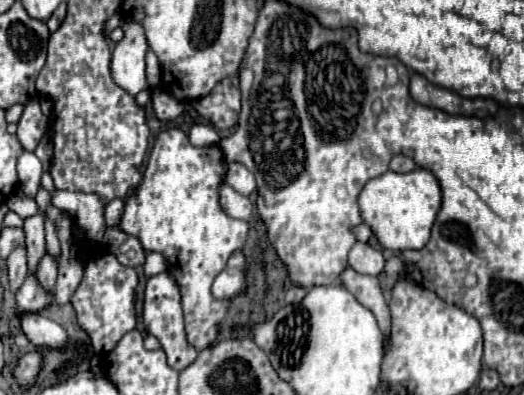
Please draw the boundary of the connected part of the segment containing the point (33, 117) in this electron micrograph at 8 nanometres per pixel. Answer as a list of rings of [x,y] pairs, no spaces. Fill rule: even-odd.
[[[33,97],[25,105],[25,111],[23,111],[23,115],[21,115],[19,123],[17,123],[17,139],[21,141],[23,149],[33,151],[39,145],[39,141],[41,141],[45,129],[47,129],[47,123],[49,121],[41,113],[41,107],[39,107],[37,97]]]

